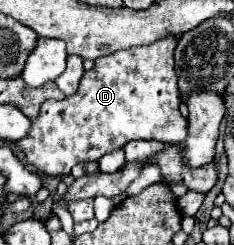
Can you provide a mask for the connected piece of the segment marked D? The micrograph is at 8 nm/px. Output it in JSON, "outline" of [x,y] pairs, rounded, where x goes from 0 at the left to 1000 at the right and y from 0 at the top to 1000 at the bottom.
{"outline":[[[718,143],[641,184],[521,200],[479,224],[419,233],[402,249],[402,282],[359,290],[325,388],[274,396],[265,412],[188,420],[162,486],[137,494],[128,567],[103,559],[77,576],[85,608],[103,608],[103,624],[120,633],[120,657],[222,722],[274,722],[299,714],[299,690],[325,665],[419,657],[462,616],[530,600],[564,567],[667,567],[709,592],[786,584],[786,567],[803,559],[803,486],[761,453],[769,371],[744,265],[752,176],[752,151]]]}

